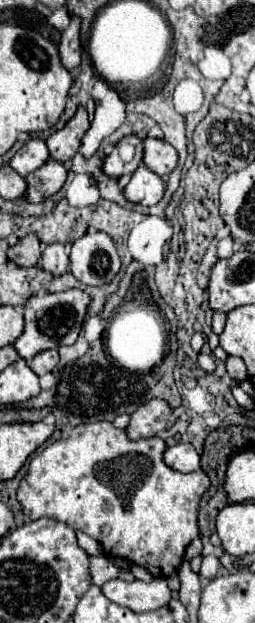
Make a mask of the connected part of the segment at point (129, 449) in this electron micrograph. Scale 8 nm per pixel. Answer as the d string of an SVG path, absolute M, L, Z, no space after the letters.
M108 421L74 427L70 439L54 441L50 447L34 455L26 477L18 489L18 501L28 519L52 517L82 531L104 547L110 557L124 557L146 567L154 577L170 577L178 571L184 551L198 537L198 503L210 487L204 471L178 473L162 461L166 443L158 437L130 441L126 431L116 429Z

